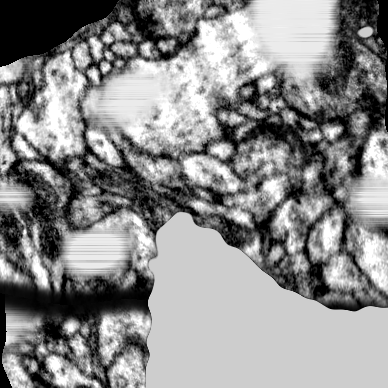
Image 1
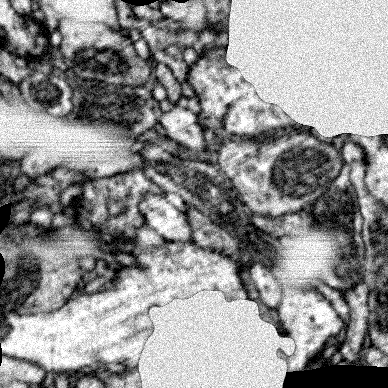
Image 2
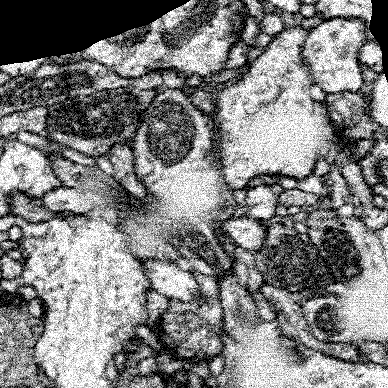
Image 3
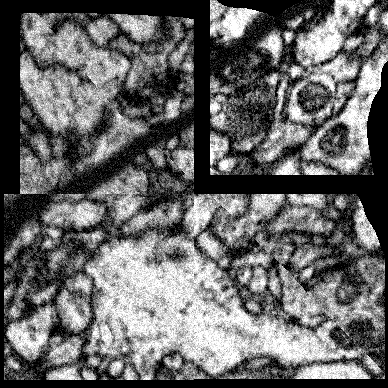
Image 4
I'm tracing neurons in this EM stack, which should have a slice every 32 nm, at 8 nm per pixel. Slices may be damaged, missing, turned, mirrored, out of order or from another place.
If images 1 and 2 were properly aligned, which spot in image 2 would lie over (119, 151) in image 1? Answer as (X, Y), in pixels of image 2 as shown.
(249, 273)

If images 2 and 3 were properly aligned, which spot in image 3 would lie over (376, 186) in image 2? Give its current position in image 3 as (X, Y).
(132, 66)

